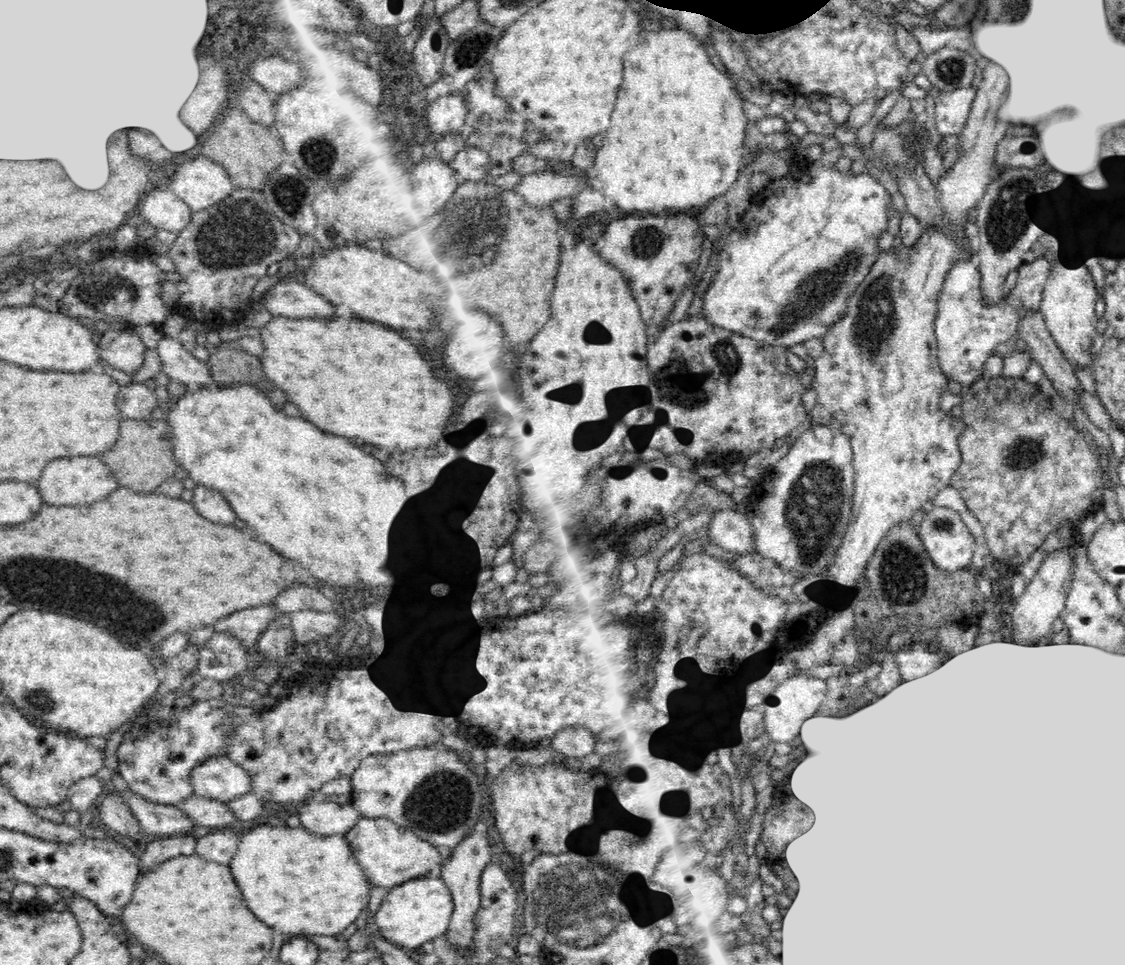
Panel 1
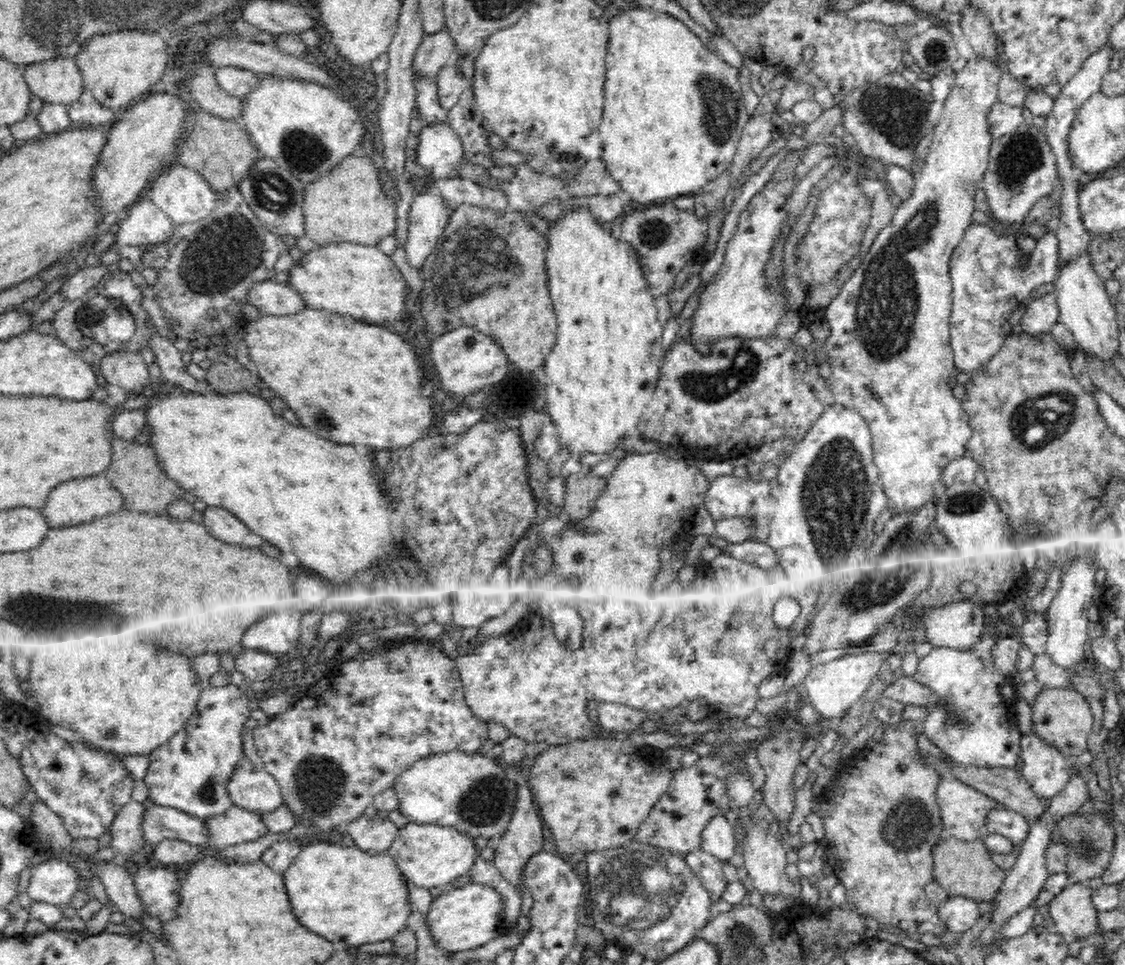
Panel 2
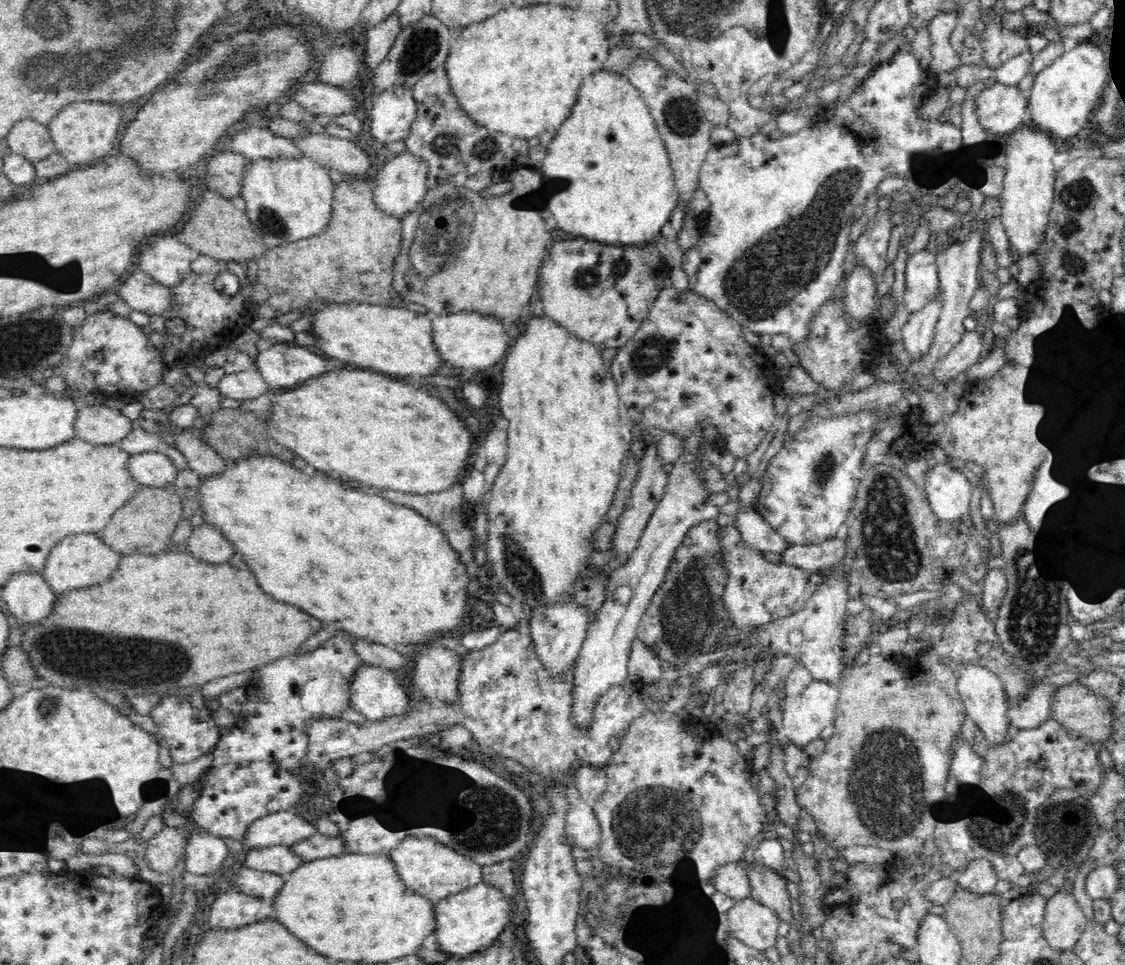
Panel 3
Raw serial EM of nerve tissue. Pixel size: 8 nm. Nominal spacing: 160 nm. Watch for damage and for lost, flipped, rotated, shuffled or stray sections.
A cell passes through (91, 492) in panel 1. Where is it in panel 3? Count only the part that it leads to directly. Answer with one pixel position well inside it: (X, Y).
(85, 561)

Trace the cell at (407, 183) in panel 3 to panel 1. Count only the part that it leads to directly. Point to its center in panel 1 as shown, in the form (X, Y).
(436, 181)

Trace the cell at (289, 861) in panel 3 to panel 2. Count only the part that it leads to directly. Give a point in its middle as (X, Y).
(240, 826)

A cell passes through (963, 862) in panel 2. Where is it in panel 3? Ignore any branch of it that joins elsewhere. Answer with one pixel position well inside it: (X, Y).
(975, 921)

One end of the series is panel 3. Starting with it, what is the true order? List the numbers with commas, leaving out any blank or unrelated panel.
3, 1, 2

